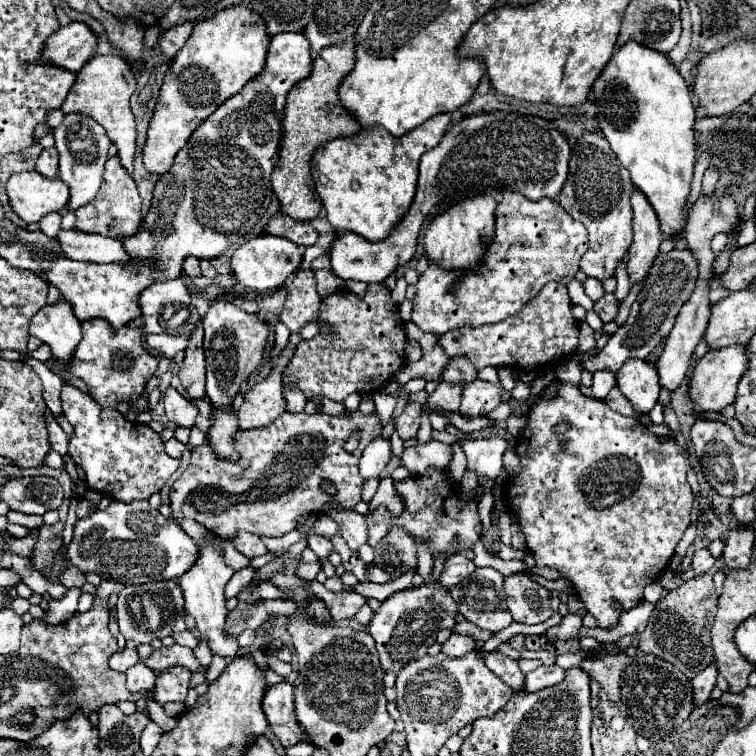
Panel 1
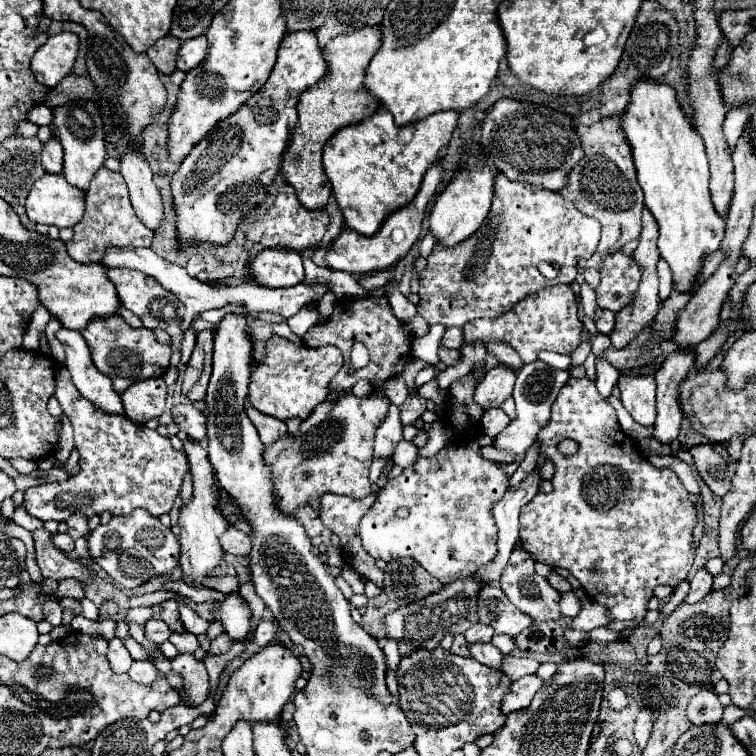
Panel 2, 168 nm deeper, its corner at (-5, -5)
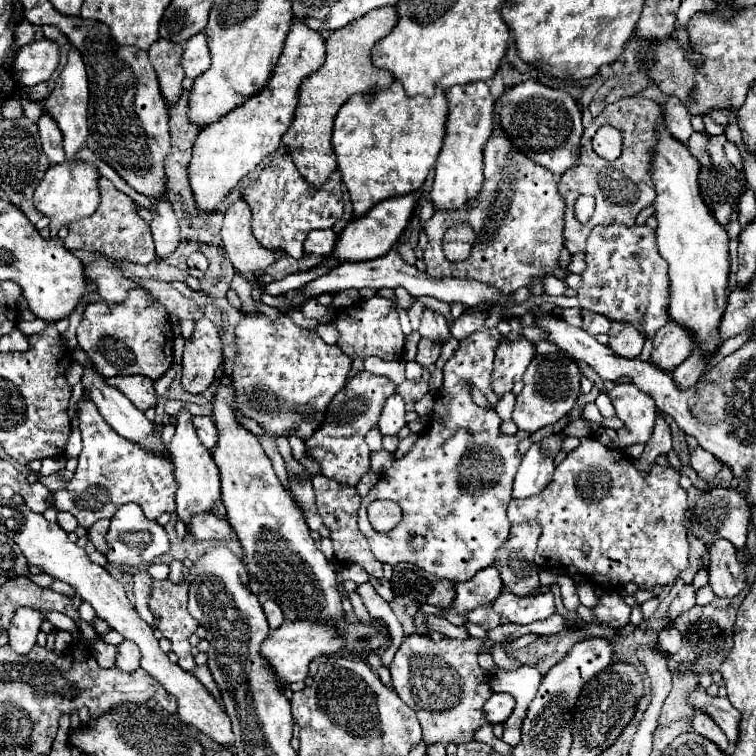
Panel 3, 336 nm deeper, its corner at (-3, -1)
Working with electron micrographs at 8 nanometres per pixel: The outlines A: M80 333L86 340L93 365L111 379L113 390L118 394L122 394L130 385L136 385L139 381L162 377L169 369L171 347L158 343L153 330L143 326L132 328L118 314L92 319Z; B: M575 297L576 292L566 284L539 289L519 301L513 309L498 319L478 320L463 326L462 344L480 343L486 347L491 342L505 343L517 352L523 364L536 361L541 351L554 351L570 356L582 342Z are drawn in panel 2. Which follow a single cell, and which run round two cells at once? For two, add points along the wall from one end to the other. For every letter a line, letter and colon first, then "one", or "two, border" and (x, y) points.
A: one
B: one

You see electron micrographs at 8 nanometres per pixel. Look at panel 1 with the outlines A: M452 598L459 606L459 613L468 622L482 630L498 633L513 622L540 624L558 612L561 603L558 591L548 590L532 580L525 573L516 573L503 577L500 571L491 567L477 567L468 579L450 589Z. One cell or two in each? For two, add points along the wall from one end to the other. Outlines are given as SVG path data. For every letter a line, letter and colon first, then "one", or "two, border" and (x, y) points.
A: two, border (503, 577), (504, 599), (507, 610), (514, 621)

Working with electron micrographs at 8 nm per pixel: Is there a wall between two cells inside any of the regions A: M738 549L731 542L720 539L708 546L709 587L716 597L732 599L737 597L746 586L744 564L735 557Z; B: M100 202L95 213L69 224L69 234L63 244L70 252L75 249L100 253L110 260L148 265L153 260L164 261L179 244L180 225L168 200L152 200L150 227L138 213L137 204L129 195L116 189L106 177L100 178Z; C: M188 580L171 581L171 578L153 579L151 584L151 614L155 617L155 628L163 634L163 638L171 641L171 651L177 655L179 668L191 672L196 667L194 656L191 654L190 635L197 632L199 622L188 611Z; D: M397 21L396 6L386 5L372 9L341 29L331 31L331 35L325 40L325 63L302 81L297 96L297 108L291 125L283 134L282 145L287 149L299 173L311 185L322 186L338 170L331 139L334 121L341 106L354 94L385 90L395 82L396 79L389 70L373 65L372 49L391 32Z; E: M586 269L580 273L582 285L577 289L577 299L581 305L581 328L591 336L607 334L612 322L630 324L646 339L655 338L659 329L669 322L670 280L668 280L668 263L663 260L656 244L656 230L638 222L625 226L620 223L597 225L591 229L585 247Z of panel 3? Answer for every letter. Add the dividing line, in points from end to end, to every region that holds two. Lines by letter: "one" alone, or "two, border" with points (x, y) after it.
A: one
B: two, border (150, 227), (153, 243), (156, 259)
C: one
D: one
E: two, border (582, 310), (587, 309), (598, 312), (611, 322)

